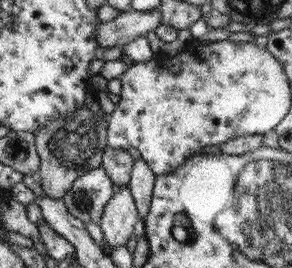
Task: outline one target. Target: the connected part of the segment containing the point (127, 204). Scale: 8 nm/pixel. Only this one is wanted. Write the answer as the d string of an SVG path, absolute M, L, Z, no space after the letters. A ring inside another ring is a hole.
M127 186L116 188L98 223L104 234L104 248L111 251L113 246L126 245L128 239L135 235L137 218L137 207L130 190Z

